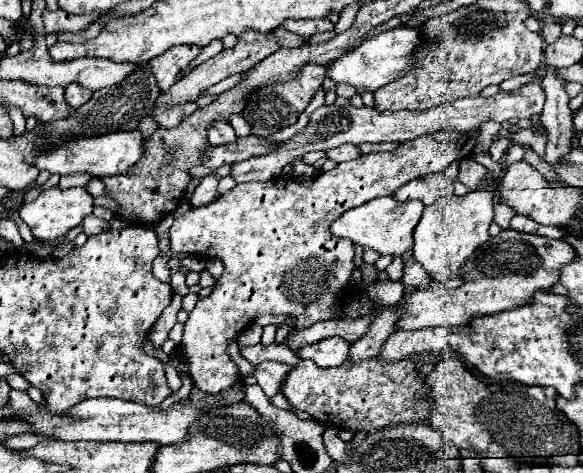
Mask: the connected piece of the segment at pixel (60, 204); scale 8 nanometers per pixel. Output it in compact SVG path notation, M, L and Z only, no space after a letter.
M55 185L51 189L41 191L37 199L33 199L31 203L25 203L19 207L19 215L29 225L33 237L41 241L51 241L51 243L63 237L69 229L77 227L83 221L83 217L89 213L93 213L93 197L87 193L85 187L61 189L59 185Z

